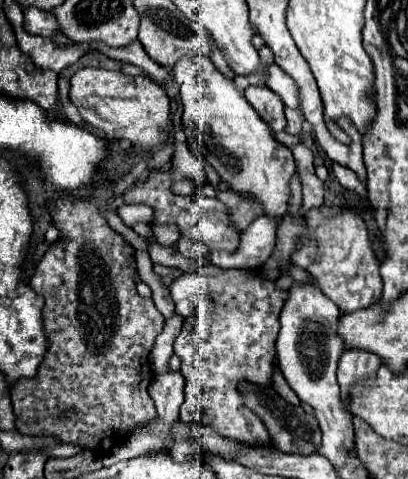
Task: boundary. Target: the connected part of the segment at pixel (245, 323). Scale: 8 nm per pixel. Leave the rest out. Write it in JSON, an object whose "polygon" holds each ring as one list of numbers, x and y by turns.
{"polygon":[[205,266,203,276,209,284,205,300,211,304,199,304,197,312,183,322,183,330,175,340,175,354,181,358,179,372,185,378,181,422,211,426,221,436,241,440,241,444,273,444,265,424,243,406,237,384,249,380,257,386,273,386,279,314,289,290,277,288,273,280,257,280,257,272,245,268,223,270]]}

